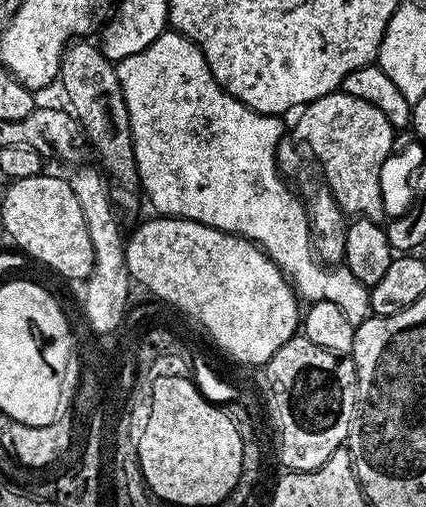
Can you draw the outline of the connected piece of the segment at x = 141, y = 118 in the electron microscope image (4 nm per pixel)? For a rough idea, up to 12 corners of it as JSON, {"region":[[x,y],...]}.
{"region":[[167,30],[116,61],[158,217],[251,240],[302,301],[369,319],[313,254],[282,117]]}

